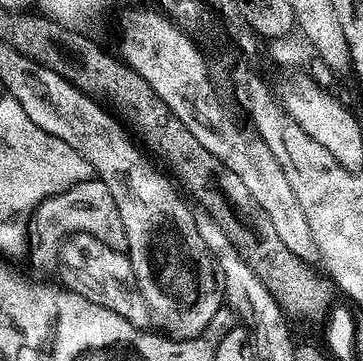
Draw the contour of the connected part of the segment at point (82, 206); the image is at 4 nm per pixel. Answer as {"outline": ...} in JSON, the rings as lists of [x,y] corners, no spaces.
{"outline":[[[90,178],[72,184],[62,192],[45,197],[33,209],[27,220],[27,261],[30,266],[37,272],[56,273],[57,253],[61,250],[62,240],[77,232],[86,232],[112,248],[127,249],[127,234],[123,230],[123,218],[119,218],[119,206],[102,180]]]}

